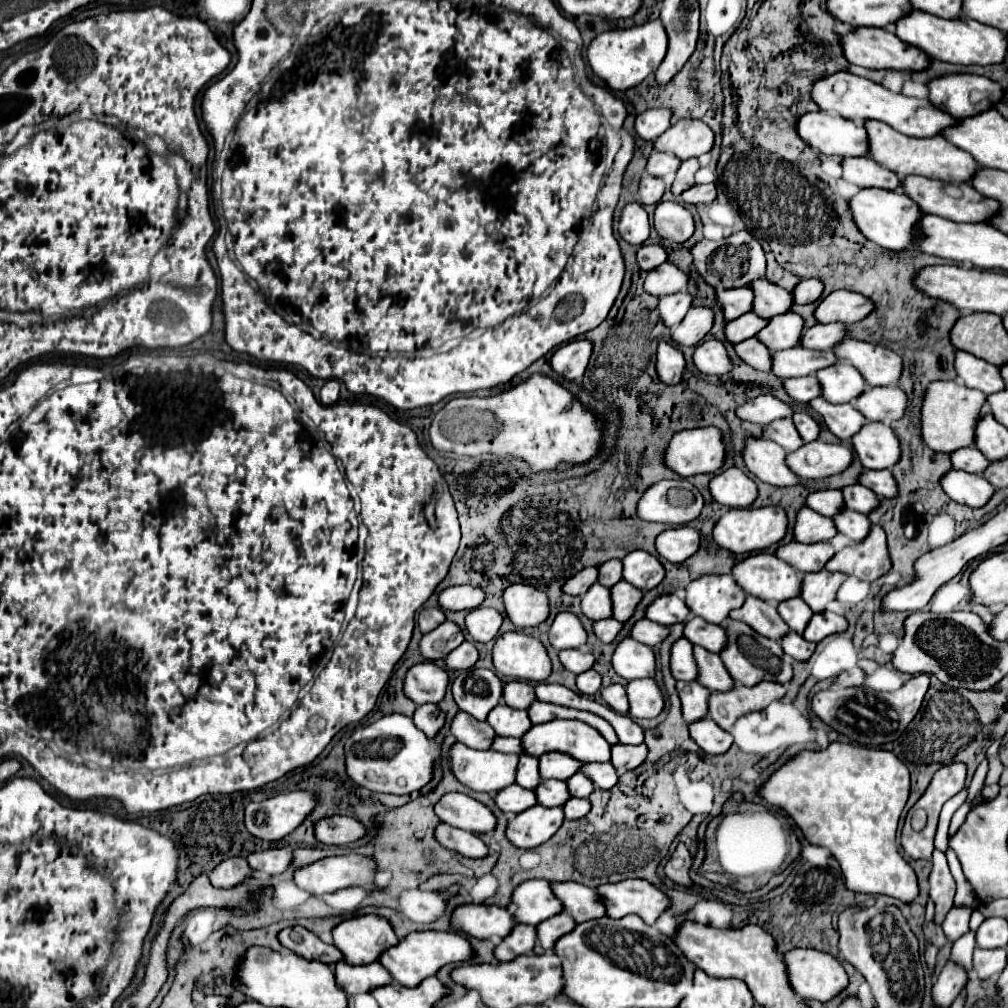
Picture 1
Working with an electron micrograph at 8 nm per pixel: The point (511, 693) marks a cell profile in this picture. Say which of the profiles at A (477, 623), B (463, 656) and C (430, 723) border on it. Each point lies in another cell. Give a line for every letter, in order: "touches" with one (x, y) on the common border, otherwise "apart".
A: apart
B: apart
C: apart

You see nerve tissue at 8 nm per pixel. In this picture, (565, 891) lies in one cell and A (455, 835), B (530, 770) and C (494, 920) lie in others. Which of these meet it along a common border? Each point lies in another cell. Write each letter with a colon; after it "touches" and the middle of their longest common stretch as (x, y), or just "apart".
A: apart
B: apart
C: apart

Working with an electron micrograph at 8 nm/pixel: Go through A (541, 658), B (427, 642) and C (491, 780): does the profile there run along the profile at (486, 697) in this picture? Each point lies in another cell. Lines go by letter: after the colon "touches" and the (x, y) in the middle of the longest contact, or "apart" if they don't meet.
A: touches (498, 674)
B: apart
C: apart

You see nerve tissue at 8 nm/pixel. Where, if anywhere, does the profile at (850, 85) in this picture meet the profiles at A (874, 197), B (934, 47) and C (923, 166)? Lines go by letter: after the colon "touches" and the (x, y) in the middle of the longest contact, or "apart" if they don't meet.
A: apart
B: apart
C: touches (899, 131)

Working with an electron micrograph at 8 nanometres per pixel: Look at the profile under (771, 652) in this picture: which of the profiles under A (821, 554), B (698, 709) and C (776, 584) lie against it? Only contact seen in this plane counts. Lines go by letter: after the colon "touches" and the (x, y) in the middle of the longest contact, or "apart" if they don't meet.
A: apart
B: apart
C: apart

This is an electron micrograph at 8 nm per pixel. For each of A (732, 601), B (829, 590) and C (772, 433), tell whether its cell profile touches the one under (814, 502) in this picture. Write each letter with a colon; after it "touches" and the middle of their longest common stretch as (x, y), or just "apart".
A: apart
B: apart
C: apart

